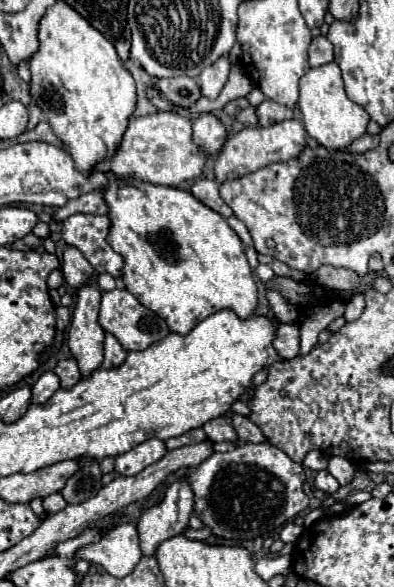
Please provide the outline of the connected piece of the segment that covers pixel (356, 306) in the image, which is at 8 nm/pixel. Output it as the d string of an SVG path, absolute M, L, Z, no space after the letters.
M359 292L359 294L355 294L355 296L347 302L347 308L345 308L343 318L345 318L347 322L353 322L353 320L357 320L357 318L363 314L363 308L365 308L365 298L363 298L363 294Z

